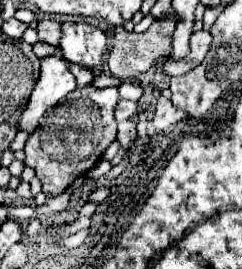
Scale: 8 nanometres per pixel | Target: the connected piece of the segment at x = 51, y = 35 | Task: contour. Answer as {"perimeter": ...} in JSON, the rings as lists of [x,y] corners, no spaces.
{"perimeter":[[[41,18],[41,20],[37,20],[37,34],[39,34],[39,40],[43,40],[51,46],[57,46],[57,38],[61,38],[61,26],[57,20]]]}

